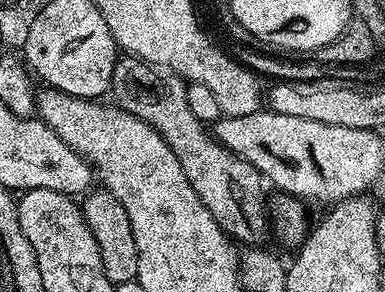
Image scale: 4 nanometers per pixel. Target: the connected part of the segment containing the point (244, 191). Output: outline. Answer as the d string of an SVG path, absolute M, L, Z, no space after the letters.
M124 56L114 68L110 94L117 98L113 99L121 110L141 118L163 136L174 156L178 156L178 164L182 164L190 188L198 192L198 200L206 204L206 212L218 220L225 234L237 243L245 242L245 247L263 247L264 241L270 238L270 206L266 198L264 202L262 176L247 160L216 141L209 127L190 112L190 104L186 104L187 91L188 83L180 75L150 66L138 58Z

